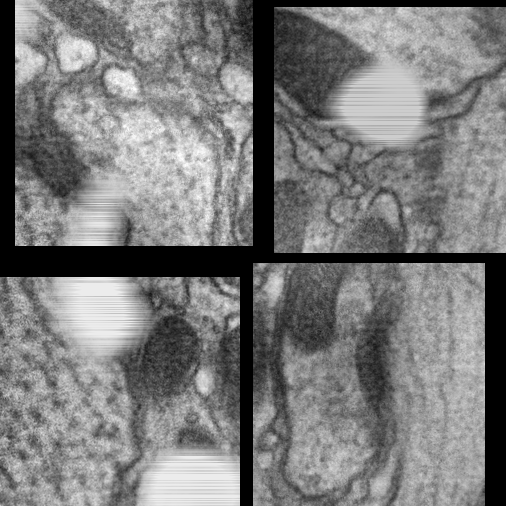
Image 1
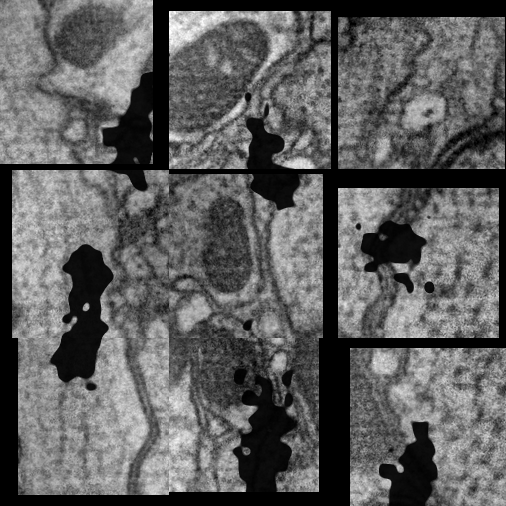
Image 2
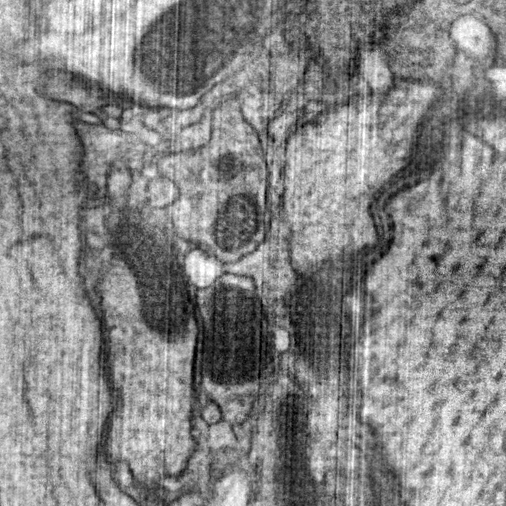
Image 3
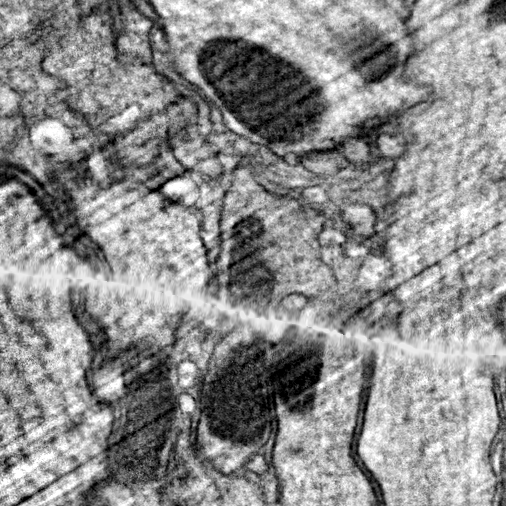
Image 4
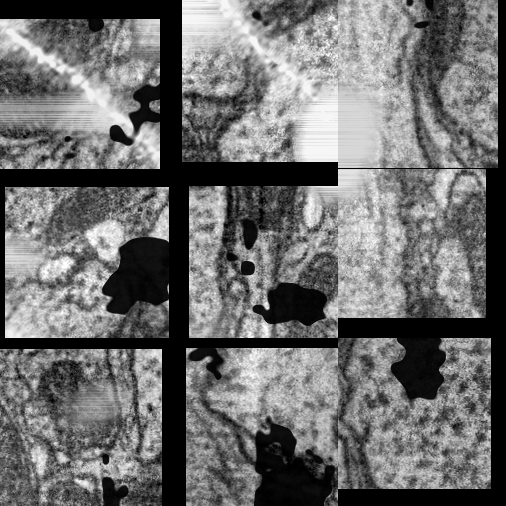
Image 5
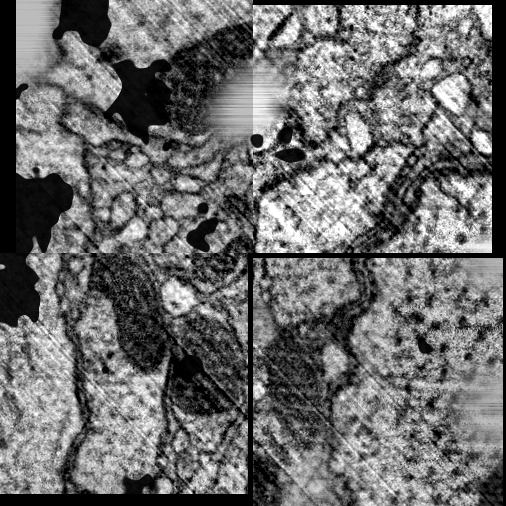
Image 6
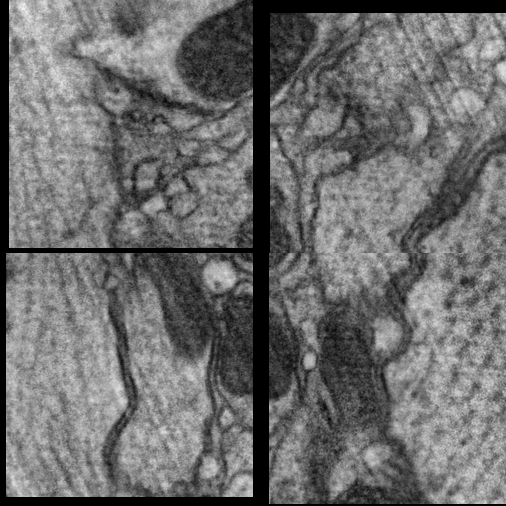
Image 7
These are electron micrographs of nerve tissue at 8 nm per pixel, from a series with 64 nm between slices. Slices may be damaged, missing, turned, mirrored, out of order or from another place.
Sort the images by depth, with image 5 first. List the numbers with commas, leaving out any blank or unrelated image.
5, 1, 3, 6, 7, 4, 2

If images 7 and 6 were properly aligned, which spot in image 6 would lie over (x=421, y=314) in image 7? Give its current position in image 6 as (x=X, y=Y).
(x=371, y=346)

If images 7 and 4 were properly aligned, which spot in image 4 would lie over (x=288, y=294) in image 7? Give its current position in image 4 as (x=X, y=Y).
(x=207, y=334)

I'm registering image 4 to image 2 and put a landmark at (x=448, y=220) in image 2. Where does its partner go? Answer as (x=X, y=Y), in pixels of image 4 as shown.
(x=33, y=250)

